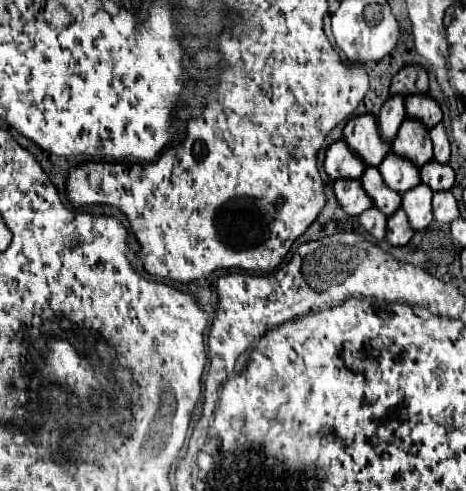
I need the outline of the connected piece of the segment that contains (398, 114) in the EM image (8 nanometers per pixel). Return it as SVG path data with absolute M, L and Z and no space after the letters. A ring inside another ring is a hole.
M391 95L383 103L381 113L379 113L379 127L381 127L381 133L385 135L387 141L393 141L393 137L397 135L399 125L403 123L405 117L407 117L407 113L405 113L405 97Z

